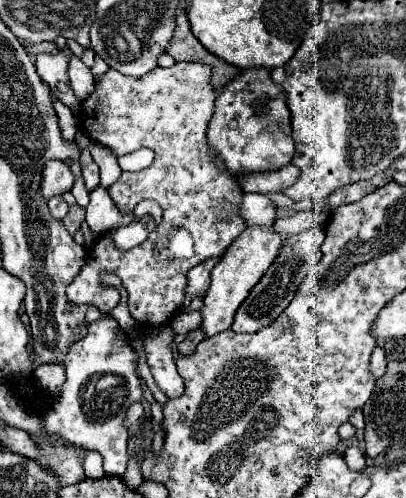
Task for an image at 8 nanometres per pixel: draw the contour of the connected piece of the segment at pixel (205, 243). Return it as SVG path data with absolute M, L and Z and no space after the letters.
M176 62L170 68L158 66L140 78L122 76L116 70L108 70L102 78L96 78L96 90L82 102L80 122L86 134L92 140L108 146L116 156L130 154L140 148L150 148L154 152L154 162L148 168L140 172L122 172L122 176L116 180L116 184L112 184L112 188L108 188L108 192L122 214L130 214L144 198L156 200L162 208L162 222L158 224L156 232L150 232L150 236L142 244L130 250L116 248L112 240L112 230L100 234L88 250L88 260L84 262L84 268L80 268L72 284L68 284L66 288L68 304L94 304L100 312L110 312L118 304L120 294L114 288L100 286L100 270L112 270L122 278L122 286L128 292L130 316L138 320L144 328L156 328L162 322L168 322L182 308L188 286L188 270L212 256L222 256L226 248L242 234L244 224L230 224L232 220L222 220L216 212L220 202L240 202L242 190L236 184L236 178L232 178L228 168L224 168L224 164L216 160L216 154L208 146L206 130L216 100L216 90L210 86L210 76L212 68L208 68L206 64Z

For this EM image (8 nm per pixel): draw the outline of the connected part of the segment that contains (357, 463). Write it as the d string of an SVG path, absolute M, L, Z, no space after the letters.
M348 446L344 450L344 460L348 462L350 468L364 468L366 460L364 460L364 452L358 446Z

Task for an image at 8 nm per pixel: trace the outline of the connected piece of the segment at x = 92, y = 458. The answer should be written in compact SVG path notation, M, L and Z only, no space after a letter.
M90 452L84 458L84 470L88 478L104 478L104 470L102 470L102 458L98 458L96 452Z

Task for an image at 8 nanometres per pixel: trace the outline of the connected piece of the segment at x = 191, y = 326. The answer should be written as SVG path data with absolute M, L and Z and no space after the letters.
M178 312L172 320L170 320L176 336L180 334L188 334L192 330L196 330L200 326L200 314L198 312Z

